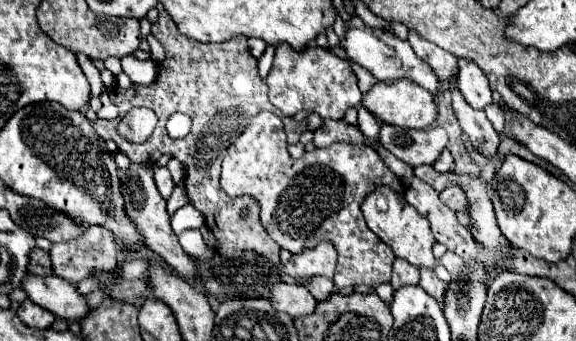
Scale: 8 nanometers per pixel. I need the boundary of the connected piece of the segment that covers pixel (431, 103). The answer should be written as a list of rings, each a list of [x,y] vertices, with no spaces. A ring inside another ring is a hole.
[[[401,79],[401,81],[379,81],[379,83],[375,83],[363,95],[363,105],[379,121],[383,121],[387,125],[407,127],[407,129],[427,129],[437,119],[435,97],[427,95],[427,91],[423,87],[417,87],[417,83],[407,83],[407,79]]]

